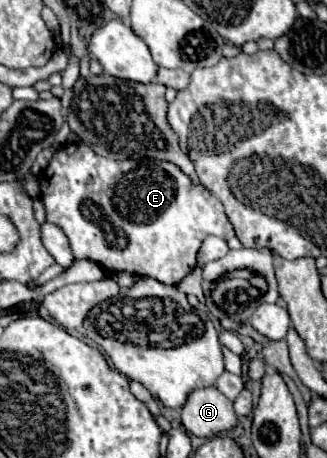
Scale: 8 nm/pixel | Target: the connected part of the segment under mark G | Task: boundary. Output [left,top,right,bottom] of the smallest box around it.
[182,387,238,439]

